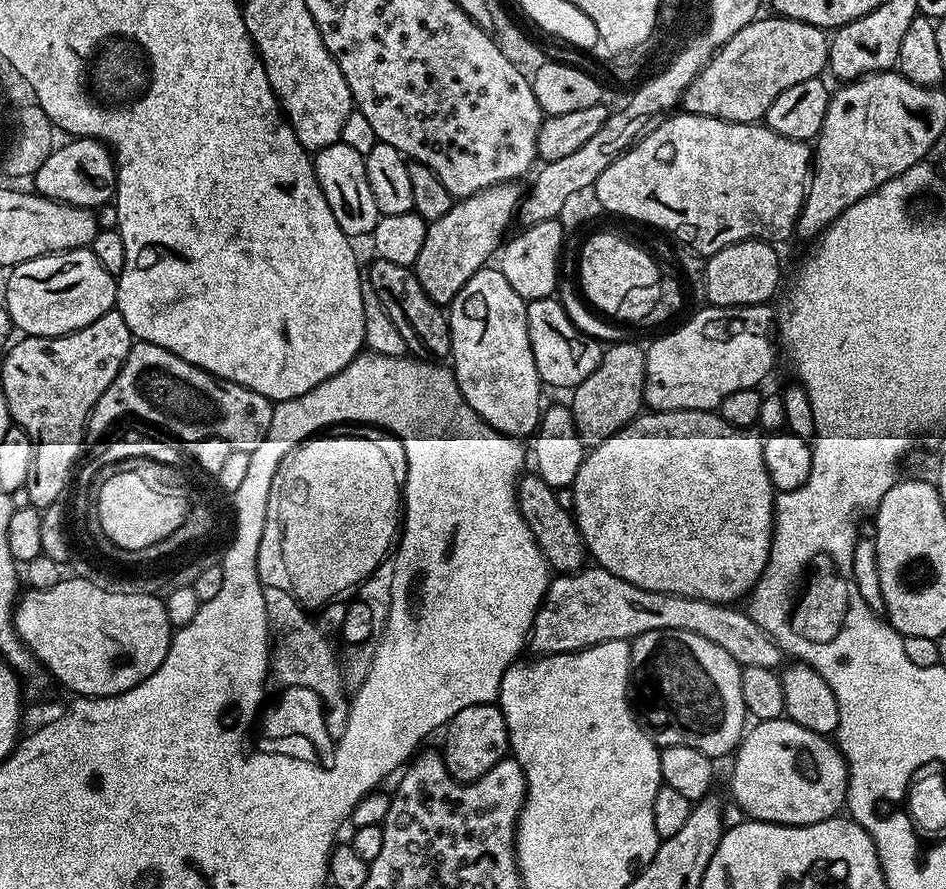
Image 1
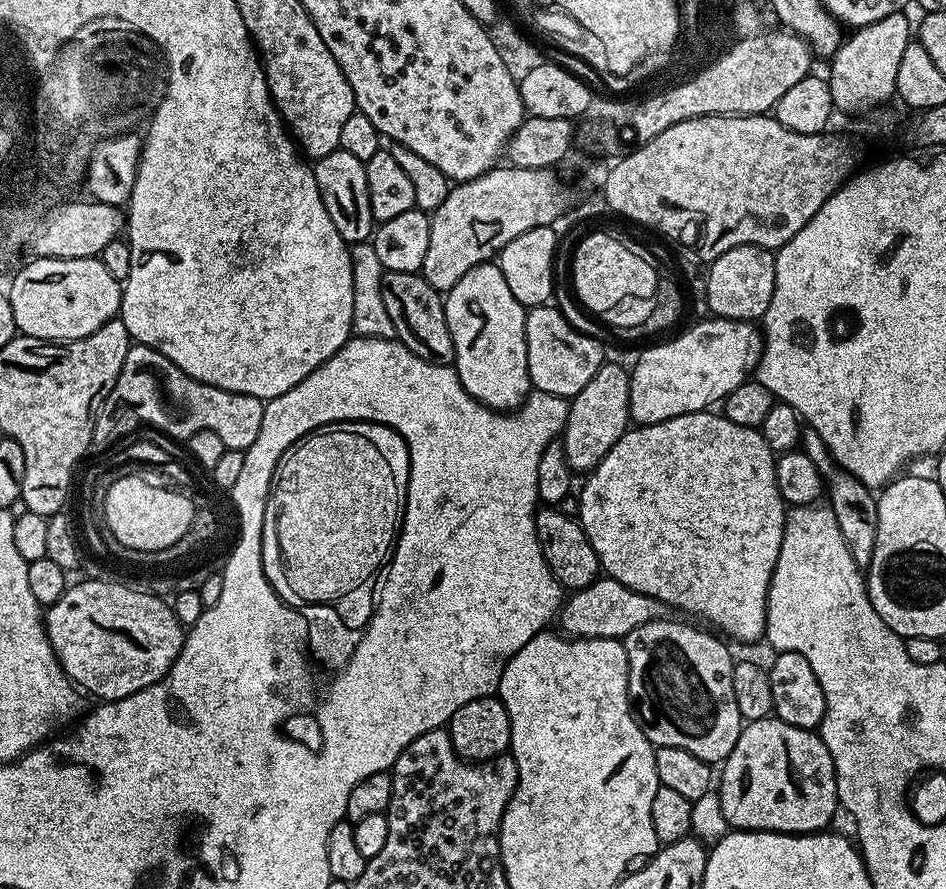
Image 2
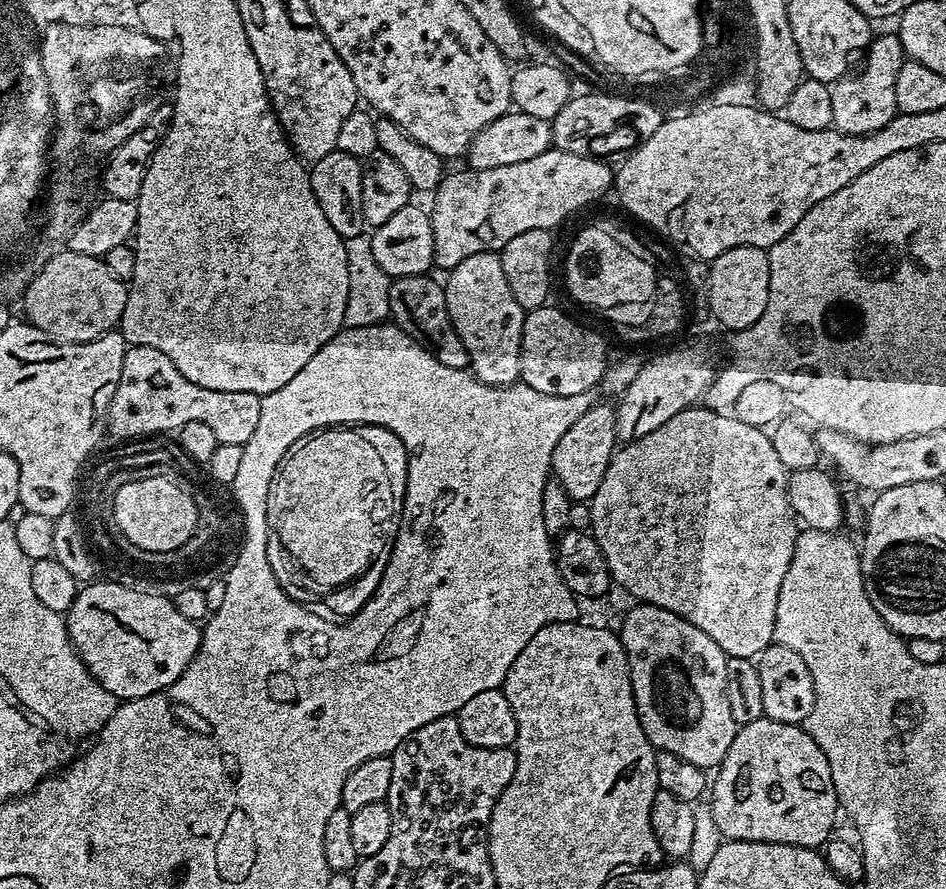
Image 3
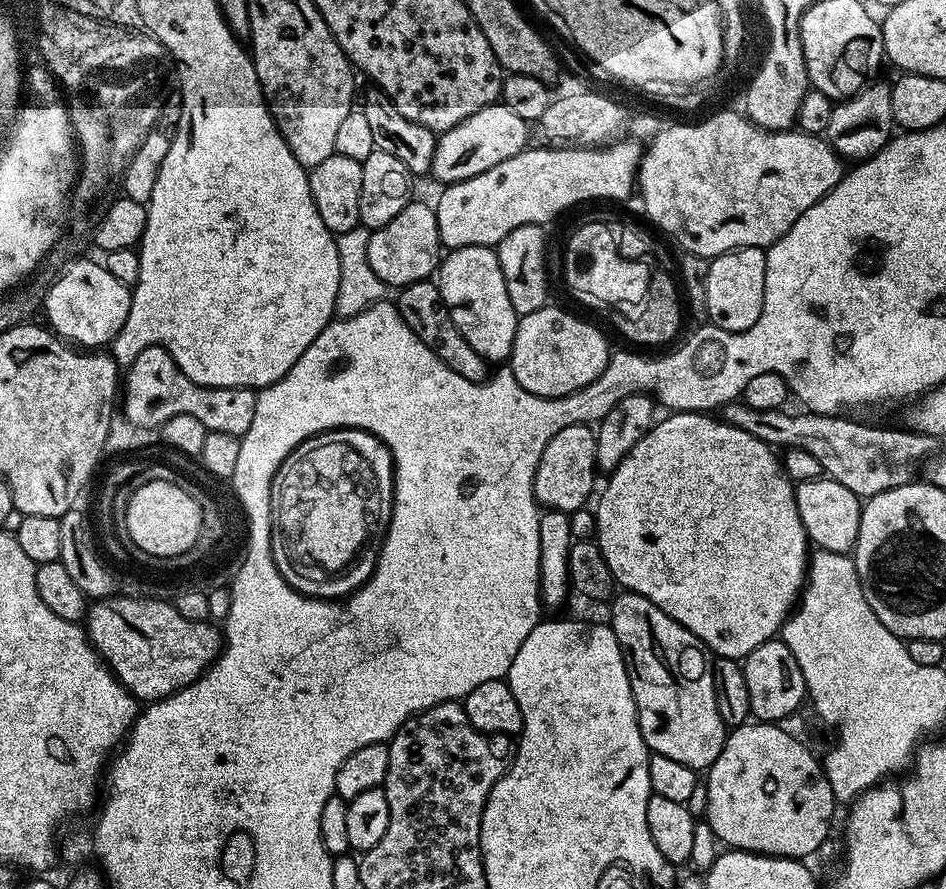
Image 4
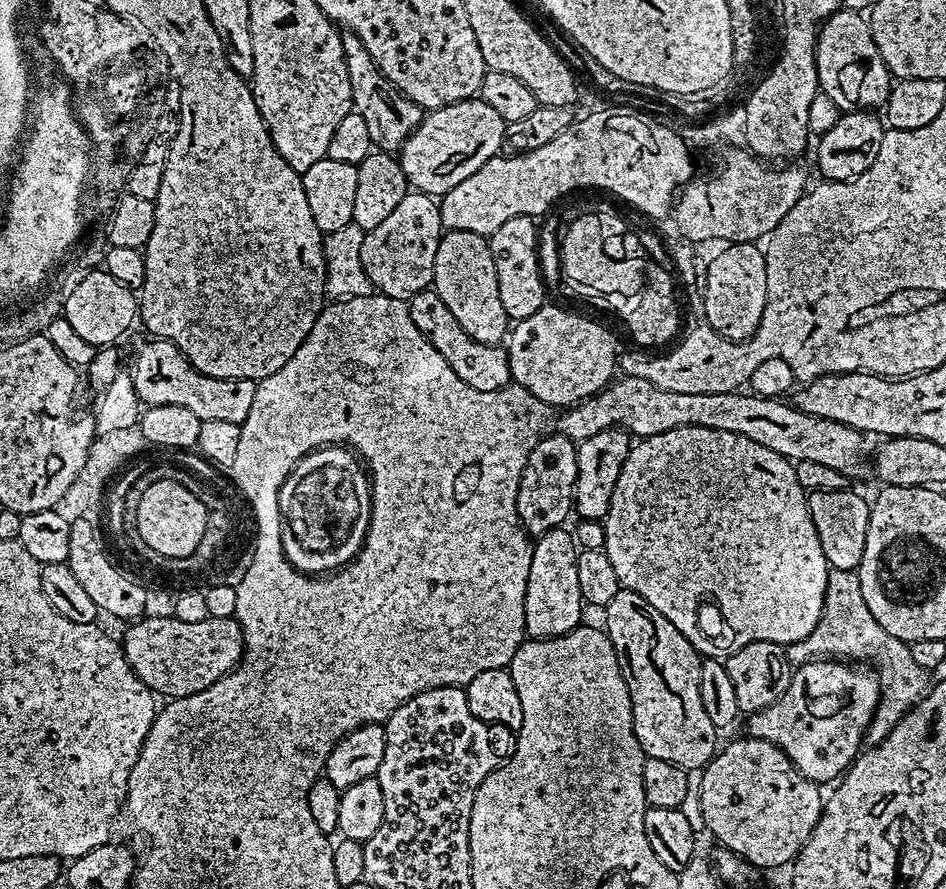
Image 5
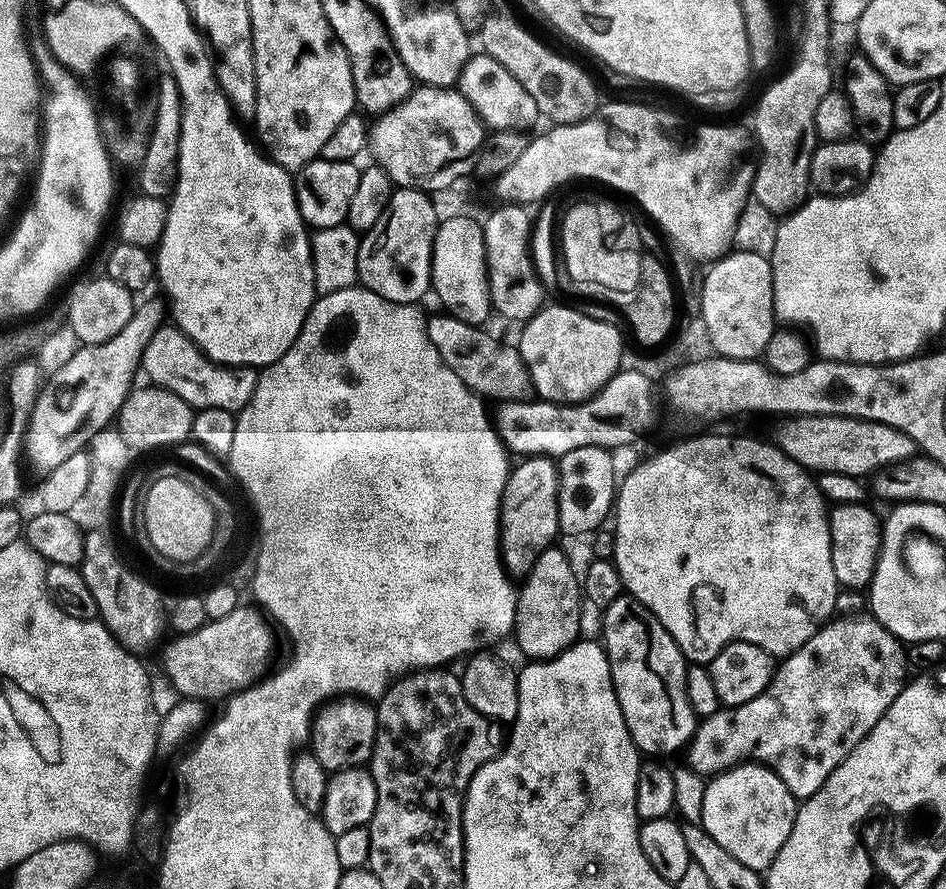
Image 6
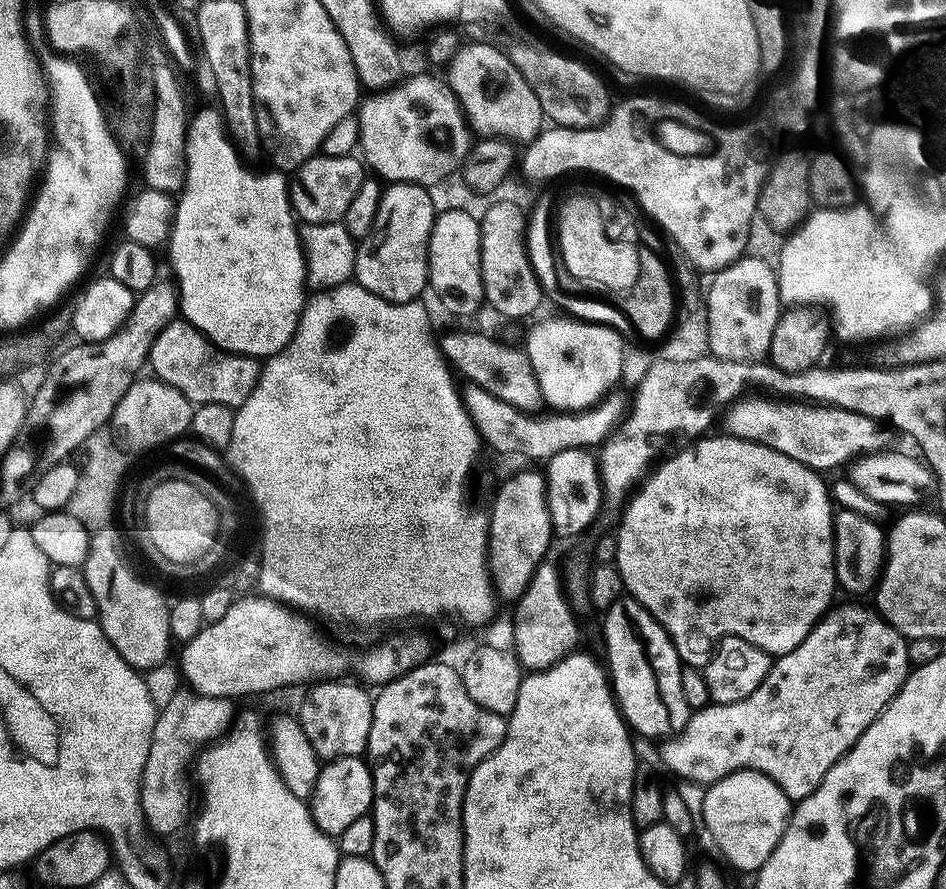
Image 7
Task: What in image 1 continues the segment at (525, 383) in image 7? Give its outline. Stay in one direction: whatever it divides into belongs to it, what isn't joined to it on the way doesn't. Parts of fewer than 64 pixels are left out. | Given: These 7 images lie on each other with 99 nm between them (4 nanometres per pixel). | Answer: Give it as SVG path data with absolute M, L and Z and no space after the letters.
M379 258L366 270L367 283L377 292L386 314L394 322L402 338L405 339L408 352L413 357L429 362L440 362L452 351L452 331L448 325L445 309L434 303L422 290L415 271L406 266L398 266L398 262L386 262Z

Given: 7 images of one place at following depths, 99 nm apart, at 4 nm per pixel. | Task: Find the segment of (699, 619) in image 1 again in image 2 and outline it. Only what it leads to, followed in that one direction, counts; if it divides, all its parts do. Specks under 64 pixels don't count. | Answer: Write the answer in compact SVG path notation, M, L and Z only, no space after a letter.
M601 578L582 590L572 592L561 603L558 625L560 624L559 631L569 638L620 640L628 636L630 630L638 630L638 626L646 626L646 622L665 619L669 612L668 605L658 602L658 598L650 598L638 590L630 590L627 584L617 580Z

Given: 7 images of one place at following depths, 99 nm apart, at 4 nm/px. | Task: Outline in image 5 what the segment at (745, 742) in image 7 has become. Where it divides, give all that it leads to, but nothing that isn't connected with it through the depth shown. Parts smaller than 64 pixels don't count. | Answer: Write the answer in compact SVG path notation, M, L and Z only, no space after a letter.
M840 658L807 660L789 675L788 685L780 698L761 712L753 712L747 717L747 735L753 740L765 740L778 746L793 766L817 786L831 785L843 777L852 767L853 760L860 755L881 695L880 677L867 663L845 662Z

